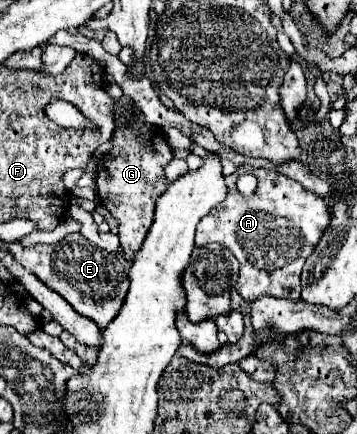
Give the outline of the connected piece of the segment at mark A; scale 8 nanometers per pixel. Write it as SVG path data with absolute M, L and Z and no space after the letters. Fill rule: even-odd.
M248 164L239 165L234 175L226 177L226 185L228 197L198 223L196 245L218 241L236 255L240 261L236 291L246 301L254 301L262 295L298 301L302 265L322 231L330 225L330 205L320 195L306 191L298 181ZM247 173L258 177L258 189L252 197L242 197L236 189L237 178Z

